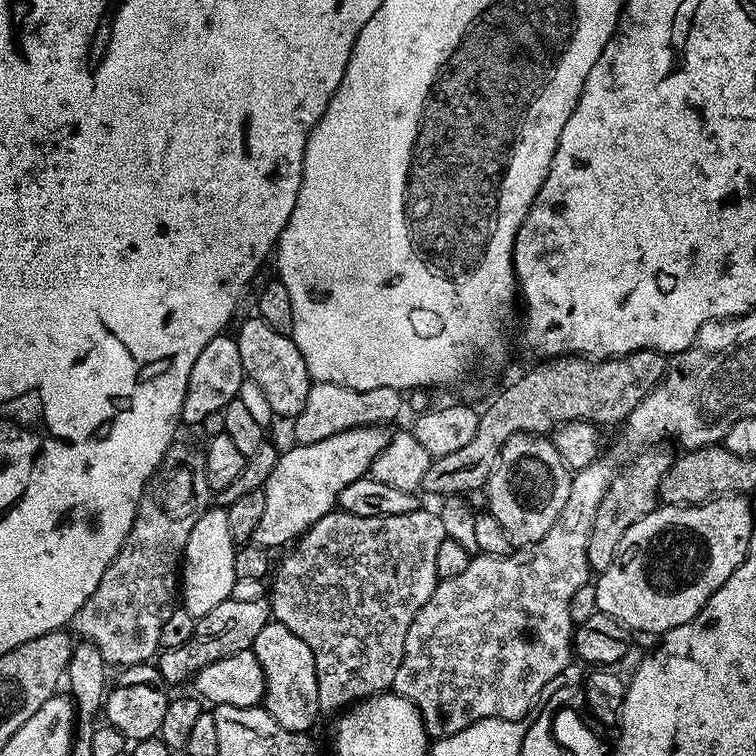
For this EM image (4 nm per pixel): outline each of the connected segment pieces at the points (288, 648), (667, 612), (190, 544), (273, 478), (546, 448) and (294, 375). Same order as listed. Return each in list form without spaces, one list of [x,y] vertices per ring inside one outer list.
[[[270,622],[262,626],[258,638],[254,638],[251,649],[258,658],[258,666],[262,666],[264,675],[264,698],[262,707],[282,726],[291,732],[313,731],[316,719],[322,716],[318,702],[318,674],[314,666],[314,654],[310,654],[310,646],[298,638],[298,634],[290,634],[286,626]]]
[[[747,495],[717,496],[704,504],[664,504],[646,514],[646,518],[634,522],[634,526],[622,534],[622,542],[618,542],[614,562],[595,577],[596,610],[622,622],[633,633],[663,634],[690,622],[704,609],[714,590],[718,590],[718,586],[722,586],[746,558],[750,534],[754,530],[748,500]]]
[[[209,506],[198,518],[198,522],[194,522],[194,530],[190,530],[182,561],[182,607],[191,616],[199,618],[210,614],[218,602],[231,597],[236,581],[234,558],[237,547],[230,538],[225,509]]]
[[[371,424],[322,438],[322,442],[293,443],[289,452],[281,451],[263,486],[266,507],[251,543],[275,550],[299,540],[314,522],[337,507],[339,495],[346,486],[371,473],[374,458],[386,450],[391,437],[392,432],[387,427]]]
[[[519,432],[502,446],[482,492],[488,495],[487,511],[498,518],[502,530],[506,530],[506,538],[517,549],[546,538],[572,489],[572,472],[562,462],[558,450],[554,450],[551,439],[544,434]]]
[[[259,318],[243,321],[240,329],[234,332],[238,342],[238,354],[242,357],[242,366],[247,379],[253,380],[270,402],[273,417],[288,416],[294,418],[302,414],[302,406],[306,406],[306,394],[310,394],[314,383],[306,370],[306,362],[291,336],[278,334],[274,326],[266,326]]]

